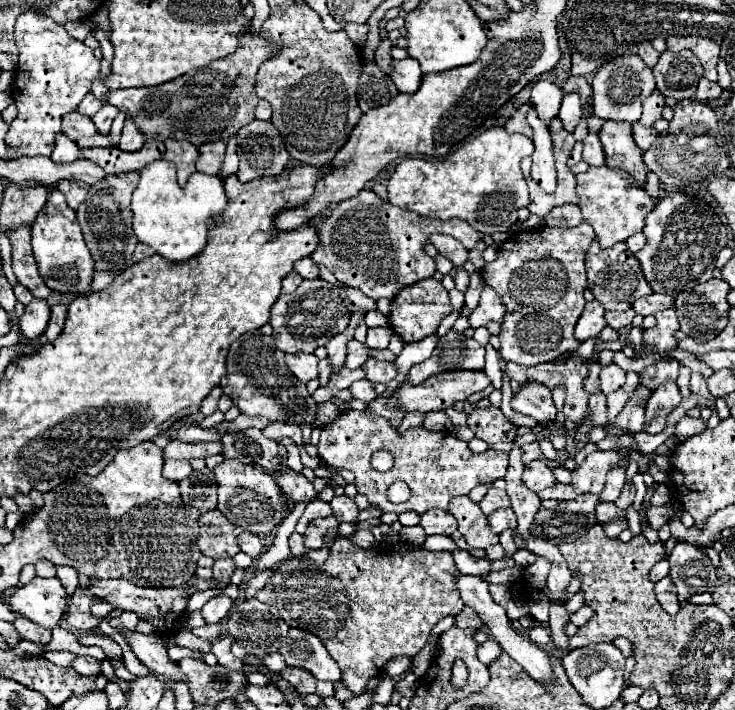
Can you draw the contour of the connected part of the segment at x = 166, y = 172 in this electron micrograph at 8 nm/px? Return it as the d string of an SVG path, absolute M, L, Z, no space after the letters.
M158 159L140 169L140 183L132 193L132 227L138 241L152 247L164 259L188 261L204 251L208 227L220 219L226 207L228 199L220 177L196 171L186 187L178 187L174 165L166 159Z

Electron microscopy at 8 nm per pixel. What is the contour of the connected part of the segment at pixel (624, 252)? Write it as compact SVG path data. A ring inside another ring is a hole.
M594 241L586 253L586 273L588 273L588 289L594 293L596 301L602 303L608 311L626 311L640 297L652 293L638 259L628 251L626 243L616 243L608 249L602 249L598 241Z

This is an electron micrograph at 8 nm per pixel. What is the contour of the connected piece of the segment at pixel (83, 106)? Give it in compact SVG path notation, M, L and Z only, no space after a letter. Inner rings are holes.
M88 93L88 95L80 101L78 111L80 111L82 115L86 115L86 117L92 117L92 115L96 115L96 111L100 111L100 107L102 107L102 101L98 101L92 93Z

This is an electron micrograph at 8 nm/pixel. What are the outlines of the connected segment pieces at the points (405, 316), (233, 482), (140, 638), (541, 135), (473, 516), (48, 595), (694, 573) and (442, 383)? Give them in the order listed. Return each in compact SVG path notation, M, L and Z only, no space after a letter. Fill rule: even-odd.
M424 279L416 281L408 287L404 287L392 301L392 311L390 311L390 323L396 335L400 335L406 343L410 341L420 341L432 333L436 333L440 321L452 313L452 305L448 299L448 291L442 287L440 281L436 279Z
M224 459L214 469L214 475L218 481L218 509L234 525L240 525L244 531L256 535L270 535L286 519L290 495L282 491L282 487L274 481L270 473L254 465L236 463L236 459Z
M114 629L120 637L126 639L126 643L132 647L132 653L152 671L164 675L170 681L184 681L184 675L180 669L170 661L166 647L160 637L156 635L142 635L138 631L130 629Z
M534 107L528 111L526 117L528 125L532 127L534 135L534 153L532 153L532 179L536 179L536 183L546 191L552 193L556 189L556 169L554 169L554 157L552 157L552 141L550 141L550 133L544 121L538 119Z
M468 495L452 499L448 511L458 519L458 531L464 535L470 549L486 549L498 543L499 535L490 531L488 517Z
M34 577L28 585L16 587L8 597L8 607L32 623L52 631L60 627L70 599L58 577Z
M676 543L672 553L668 555L670 577L676 585L678 599L684 601L694 593L714 591L718 585L718 571L696 545L692 543Z
M452 371L452 373L440 373L440 375L432 375L428 377L424 383L420 385L410 385L408 381L404 381L392 395L390 395L390 403L398 409L402 409L402 413L430 413L430 411L444 411L448 407L452 407L456 401L466 401L472 393L478 393L482 389L486 389L490 385L490 379L484 375L484 371Z

